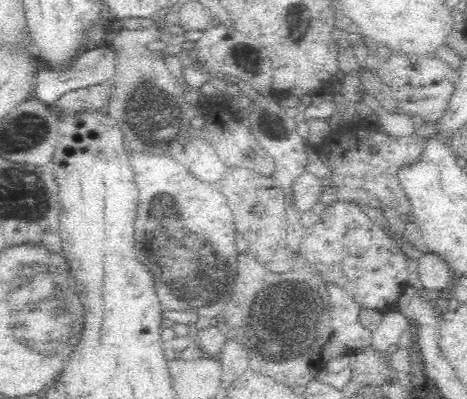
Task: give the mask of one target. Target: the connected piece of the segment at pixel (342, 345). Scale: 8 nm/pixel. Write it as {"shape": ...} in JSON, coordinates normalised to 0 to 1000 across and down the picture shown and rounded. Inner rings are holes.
{"shape":[[[700,714],[711,767],[713,840],[692,865],[692,905],[722,895],[726,885],[752,885],[752,875],[773,875],[797,865],[797,830],[769,810],[775,772],[752,749],[730,719]]]}

